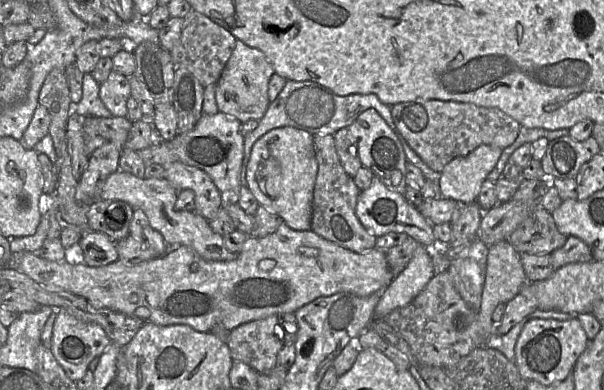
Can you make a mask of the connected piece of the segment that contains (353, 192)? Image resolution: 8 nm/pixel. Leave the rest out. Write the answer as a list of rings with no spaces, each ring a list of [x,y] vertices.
[[[313,135],[313,142],[315,157],[318,163],[318,171],[313,191],[311,230],[326,240],[332,241],[337,245],[353,252],[362,252],[364,250],[375,248],[377,237],[364,228],[355,213],[360,190],[355,185],[353,178],[345,172],[343,166],[341,165],[335,147],[334,136]]]

